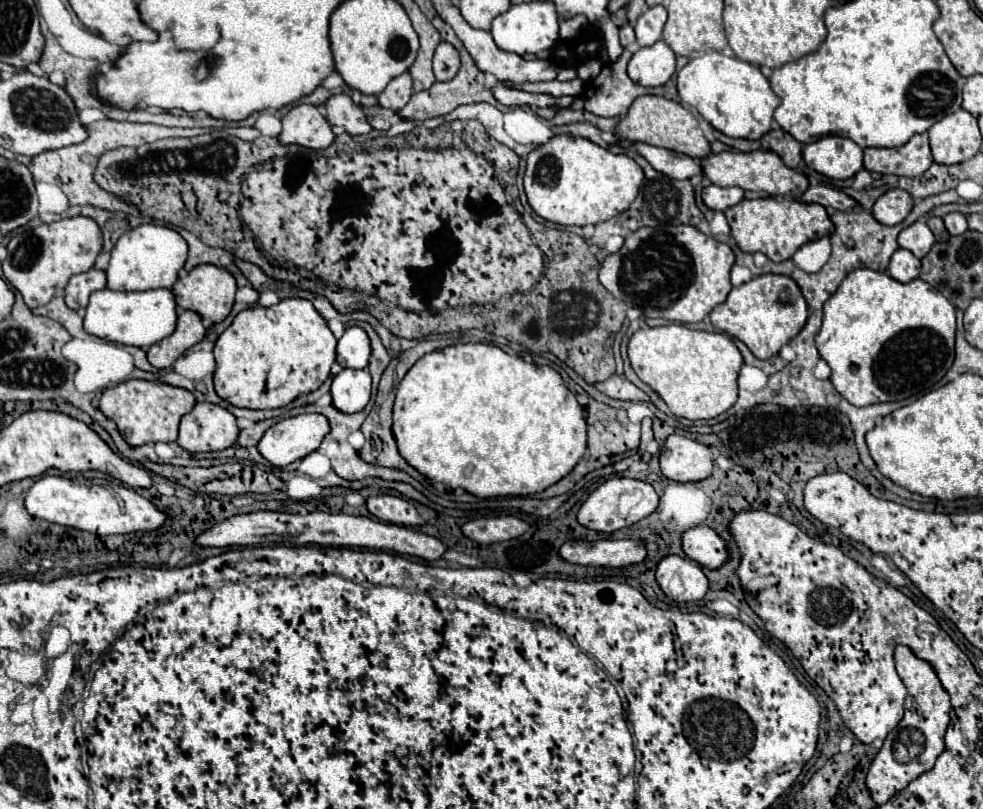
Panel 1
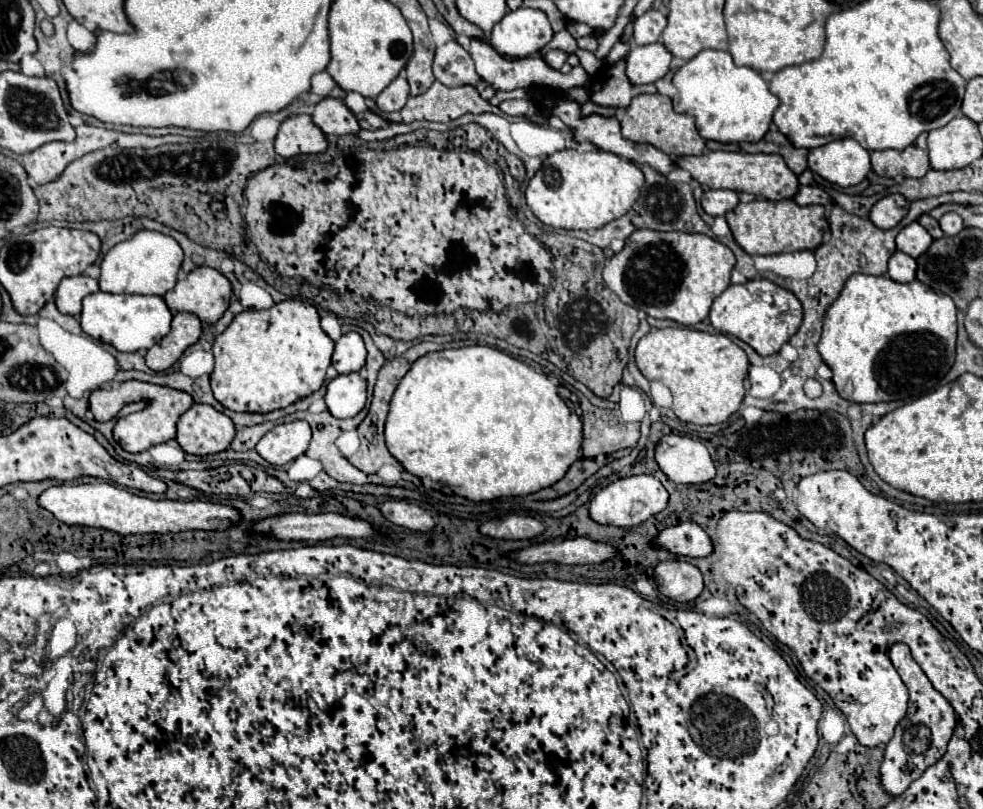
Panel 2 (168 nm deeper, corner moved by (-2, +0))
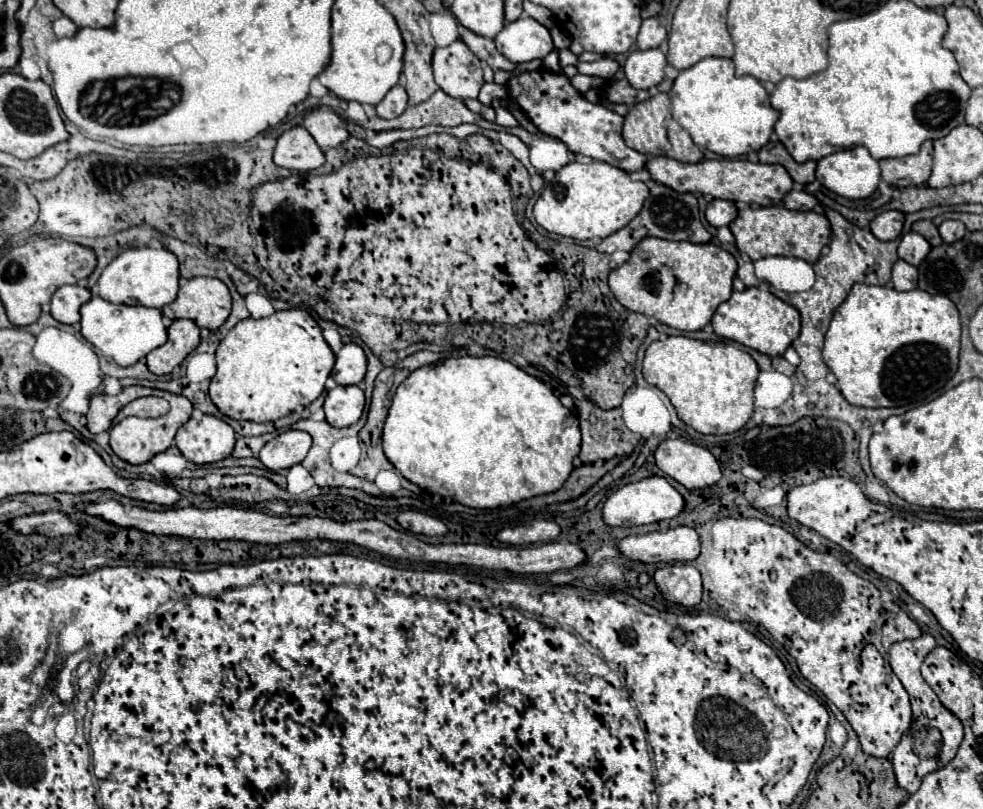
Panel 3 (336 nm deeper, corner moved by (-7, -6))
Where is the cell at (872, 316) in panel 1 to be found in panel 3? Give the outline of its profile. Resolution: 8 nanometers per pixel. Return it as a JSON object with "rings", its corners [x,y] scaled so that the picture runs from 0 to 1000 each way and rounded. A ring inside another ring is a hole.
{"rings":[[[871,350],[867,355],[865,365],[861,367],[861,372],[850,382],[850,387],[846,392],[846,399],[844,399],[842,409],[840,409],[836,444],[842,451],[842,456],[850,464],[852,481],[857,483],[857,488],[861,491],[861,496],[865,501],[873,501],[873,503],[934,503],[934,501],[940,501],[940,498],[948,496],[950,491],[954,491],[956,488],[956,481],[973,461],[973,456],[975,456],[978,412],[979,402],[975,382],[960,365],[946,365],[946,362],[938,360],[938,357],[911,360],[907,355],[891,355],[891,352],[875,352],[875,350]]]}

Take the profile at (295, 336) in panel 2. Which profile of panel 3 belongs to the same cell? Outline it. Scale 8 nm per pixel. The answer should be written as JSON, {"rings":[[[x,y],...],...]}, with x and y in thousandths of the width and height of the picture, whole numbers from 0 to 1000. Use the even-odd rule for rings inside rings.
{"rings":[[[291,382],[281,384],[269,394],[248,394],[244,397],[222,426],[220,431],[222,459],[214,473],[216,498],[234,518],[250,518],[258,523],[281,520],[295,513],[303,503],[315,501],[330,483],[330,473],[340,454],[340,436],[328,417],[328,407],[313,384]]]}

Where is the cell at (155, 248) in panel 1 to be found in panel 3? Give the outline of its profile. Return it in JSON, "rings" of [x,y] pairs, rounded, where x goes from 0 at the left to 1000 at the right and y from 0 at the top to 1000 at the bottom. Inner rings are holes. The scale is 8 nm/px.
{"rings":[[[140,305],[130,308],[124,315],[120,315],[116,323],[110,325],[110,330],[104,335],[100,345],[102,367],[112,375],[124,375],[124,377],[146,377],[146,379],[159,379],[165,382],[167,377],[175,375],[181,362],[181,320],[171,308],[155,308],[155,305]]]}

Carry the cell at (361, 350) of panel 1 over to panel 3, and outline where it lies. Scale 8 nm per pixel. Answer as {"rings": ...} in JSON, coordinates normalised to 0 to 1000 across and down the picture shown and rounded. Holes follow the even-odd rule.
{"rings":[[[352,424],[342,439],[338,466],[344,476],[364,476],[372,464],[372,439],[366,426]]]}

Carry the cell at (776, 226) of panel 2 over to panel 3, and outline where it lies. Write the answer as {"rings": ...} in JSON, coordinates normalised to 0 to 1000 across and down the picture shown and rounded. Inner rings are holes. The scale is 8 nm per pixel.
{"rings":[[[796,253],[757,258],[743,276],[743,286],[749,293],[749,305],[753,308],[753,313],[759,313],[765,323],[781,315],[806,315],[828,325],[834,318],[836,305],[840,305],[844,298],[844,276],[838,266],[832,266],[828,261],[804,261]]]}

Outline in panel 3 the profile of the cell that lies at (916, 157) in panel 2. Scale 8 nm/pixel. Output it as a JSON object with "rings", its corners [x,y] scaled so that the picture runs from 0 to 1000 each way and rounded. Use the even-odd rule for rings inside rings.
{"rings":[[[942,174],[932,192],[916,197],[897,197],[895,199],[897,221],[905,229],[926,231],[940,229],[948,211],[948,174]]]}

